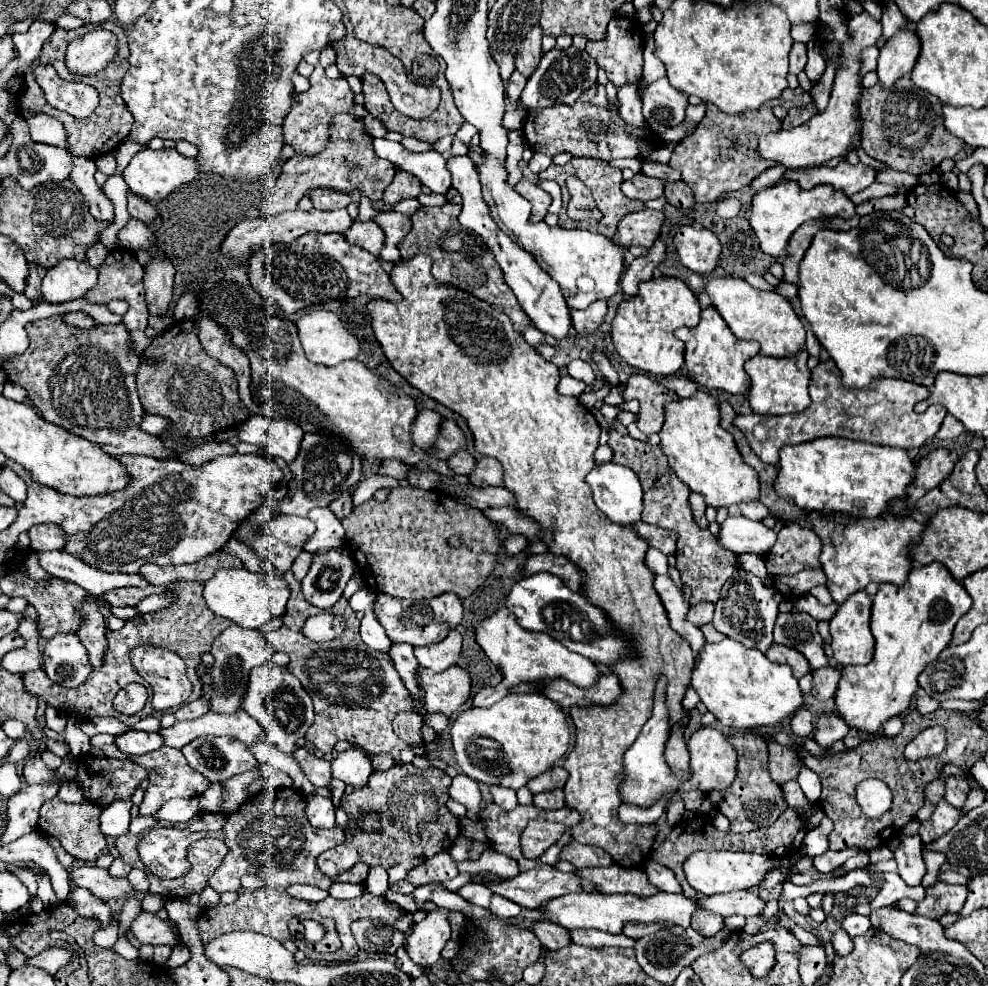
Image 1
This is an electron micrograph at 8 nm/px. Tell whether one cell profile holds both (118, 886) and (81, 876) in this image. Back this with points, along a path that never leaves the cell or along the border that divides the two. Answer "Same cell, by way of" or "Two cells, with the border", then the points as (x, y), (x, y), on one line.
Same cell, by way of (92, 883)

